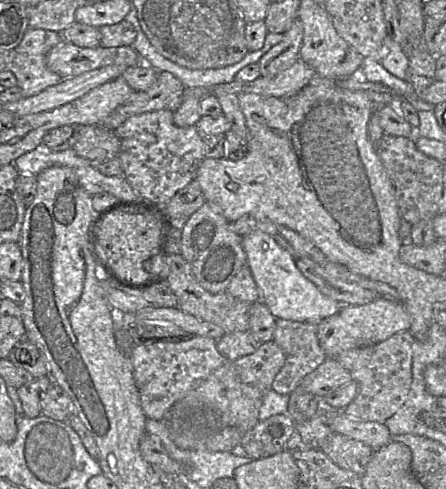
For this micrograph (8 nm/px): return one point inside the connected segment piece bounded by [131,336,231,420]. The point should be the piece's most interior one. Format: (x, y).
(164, 372)

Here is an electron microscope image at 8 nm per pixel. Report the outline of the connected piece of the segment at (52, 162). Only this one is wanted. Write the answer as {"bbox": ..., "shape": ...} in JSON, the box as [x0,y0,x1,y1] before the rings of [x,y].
{"bbox":[13,143,91,175],"shape":[[[42,143],[35,149],[19,156],[13,165],[19,173],[32,173],[37,175],[46,168],[53,166],[66,166],[73,169],[91,166],[88,159],[79,157],[74,150],[54,151]]]}

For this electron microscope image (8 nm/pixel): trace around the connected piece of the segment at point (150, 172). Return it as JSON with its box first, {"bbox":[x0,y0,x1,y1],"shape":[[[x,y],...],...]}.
{"bbox":[115,109,204,203],"shape":[[[163,109],[133,115],[115,129],[120,139],[118,159],[122,176],[141,197],[159,203],[166,203],[186,187],[204,160],[204,144],[194,127],[179,127],[174,123],[173,111]]]}

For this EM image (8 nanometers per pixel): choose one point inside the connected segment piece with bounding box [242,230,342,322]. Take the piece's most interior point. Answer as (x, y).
(289, 295)

